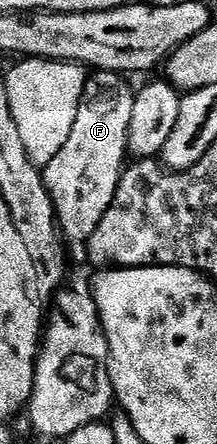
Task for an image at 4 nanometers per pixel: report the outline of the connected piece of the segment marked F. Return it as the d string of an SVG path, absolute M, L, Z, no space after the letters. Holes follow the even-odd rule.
M95 72L86 82L86 87L82 91L81 101L78 103L76 121L73 122L72 132L69 133L68 139L70 140L70 147L64 147L60 149L60 153L56 157L52 157L52 161L45 171L45 184L49 188L51 201L54 203L54 215L57 219L57 226L60 228L60 235L67 244L78 243L81 244L83 241L88 240L92 237L92 233L96 233L96 225L100 225L100 221L104 217L104 213L110 207L110 203L114 199L114 189L118 185L118 180L121 179L123 173L124 162L122 158L127 158L128 148L126 145L128 125L132 119L132 105L134 104L135 90L122 79L117 72ZM74 155L94 155L94 159L74 159Z

